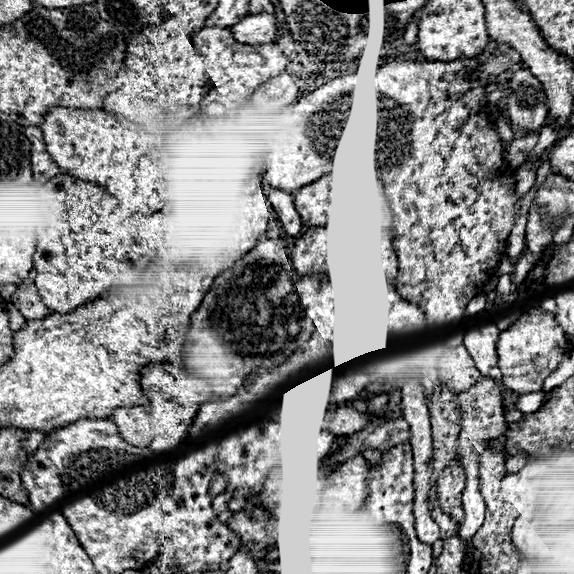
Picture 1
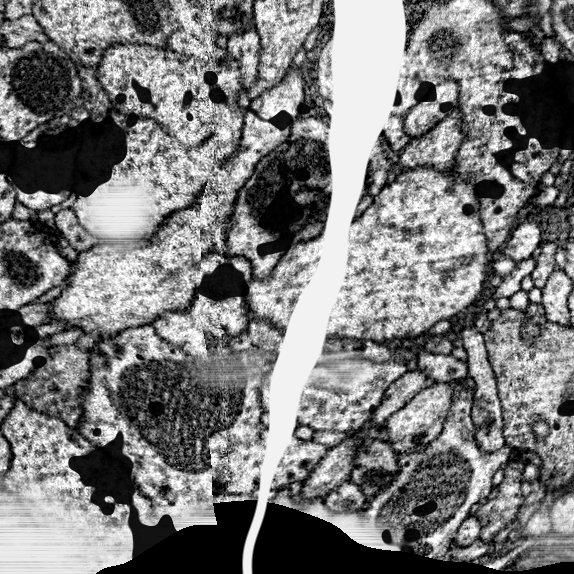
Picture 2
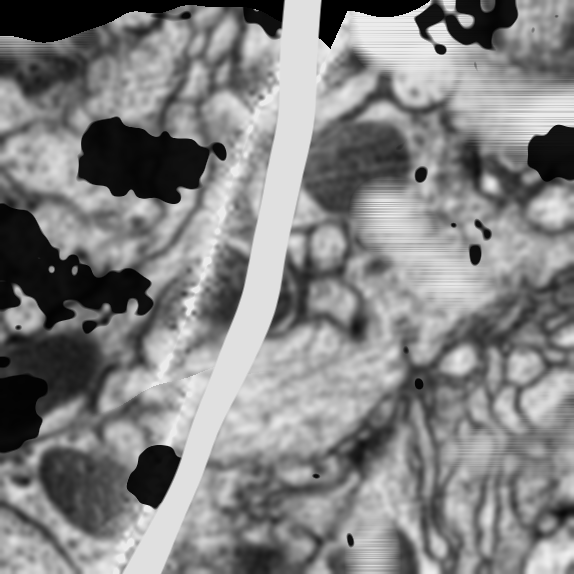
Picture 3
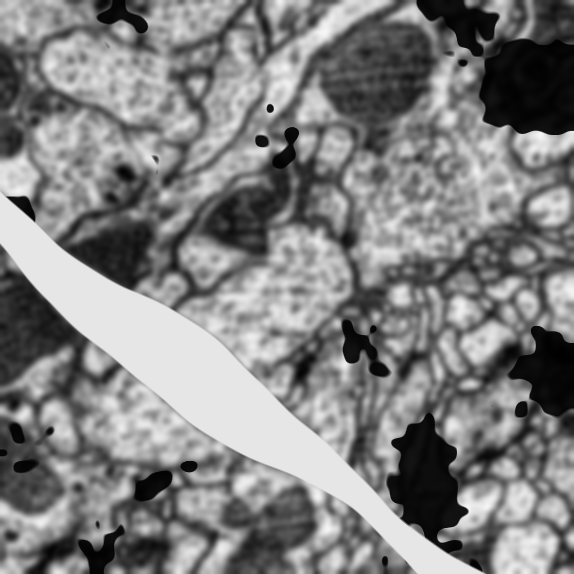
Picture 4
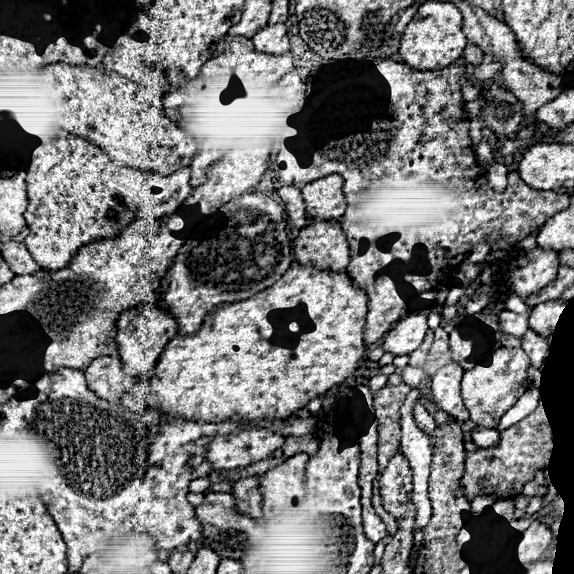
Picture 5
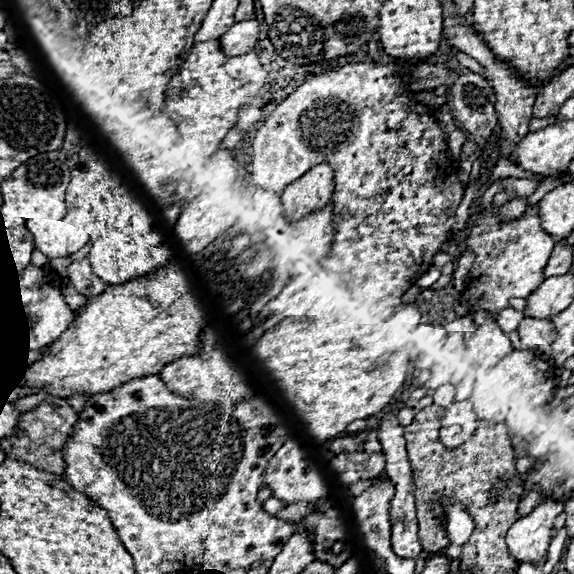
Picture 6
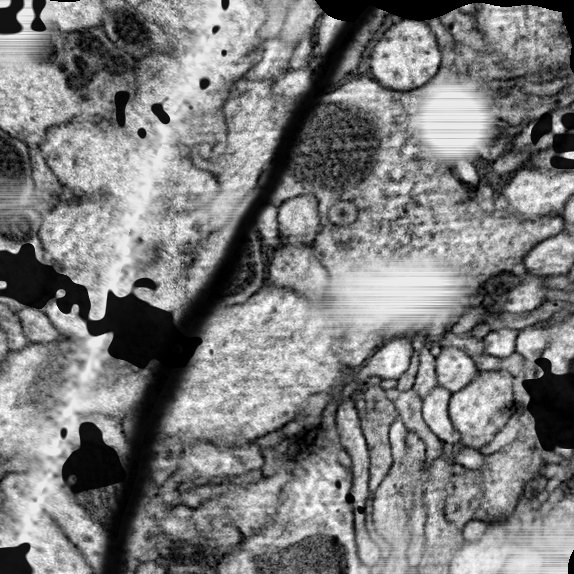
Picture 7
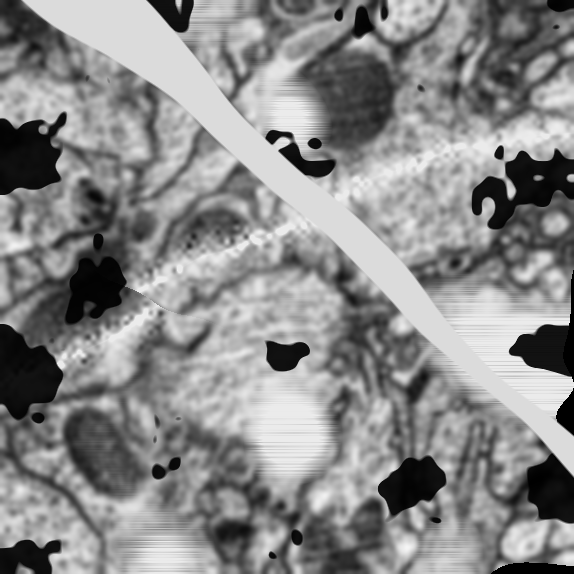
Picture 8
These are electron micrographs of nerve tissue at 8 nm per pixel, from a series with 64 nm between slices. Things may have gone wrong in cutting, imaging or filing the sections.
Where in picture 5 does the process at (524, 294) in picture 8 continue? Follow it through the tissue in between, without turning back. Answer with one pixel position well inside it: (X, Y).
(538, 347)

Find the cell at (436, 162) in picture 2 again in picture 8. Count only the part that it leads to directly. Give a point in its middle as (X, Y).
(316, 243)

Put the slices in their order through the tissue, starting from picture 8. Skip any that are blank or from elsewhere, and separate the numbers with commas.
8, 4, 3, 7, 5, 1, 6, 2

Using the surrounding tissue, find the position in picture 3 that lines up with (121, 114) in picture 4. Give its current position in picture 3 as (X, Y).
(81, 200)

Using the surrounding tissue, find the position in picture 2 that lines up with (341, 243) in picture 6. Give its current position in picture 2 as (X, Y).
(458, 162)

